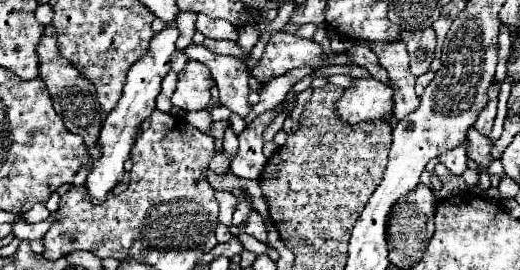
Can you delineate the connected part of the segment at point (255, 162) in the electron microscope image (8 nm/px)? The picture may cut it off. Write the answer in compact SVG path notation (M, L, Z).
M284 100L282 104L278 104L274 110L268 110L264 114L260 114L258 118L254 118L244 130L242 134L238 134L240 140L240 148L238 154L232 160L230 172L240 176L240 178L260 178L268 158L262 154L262 132L270 126L270 122L280 114L280 112L292 112L296 106L296 100Z

